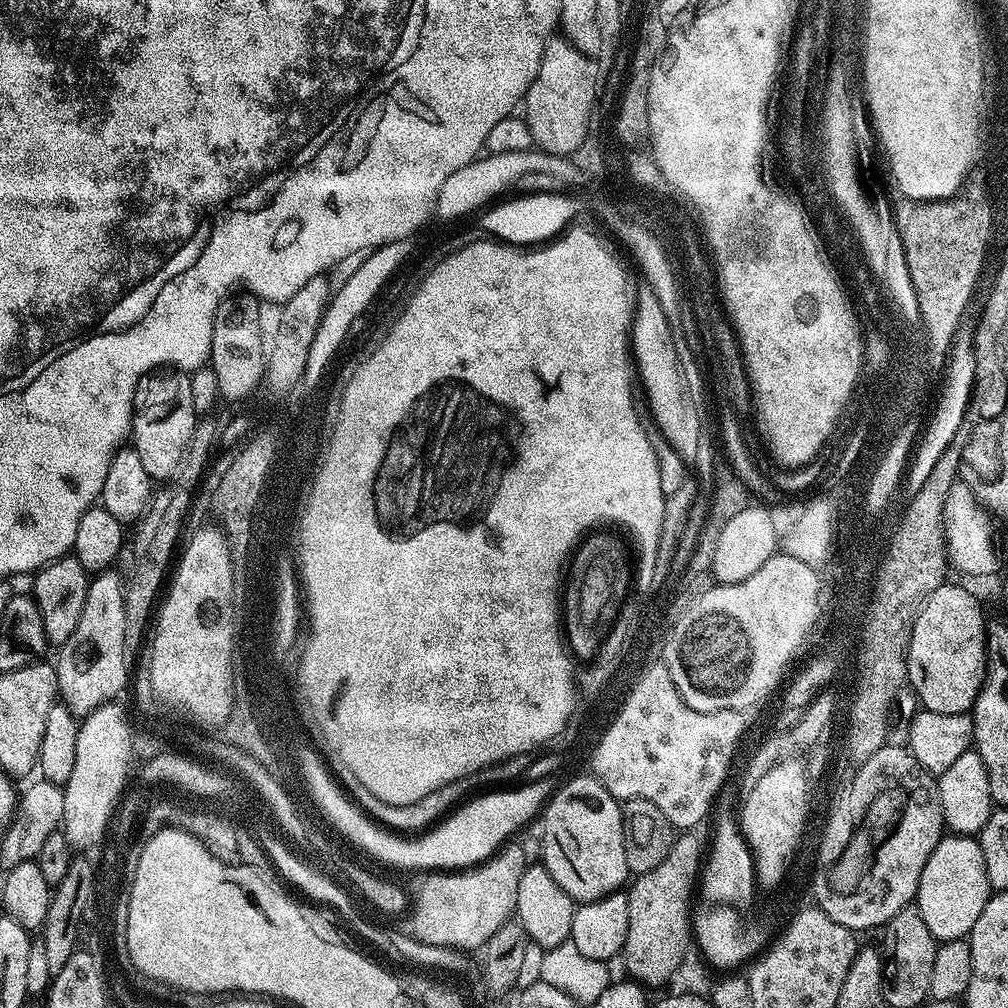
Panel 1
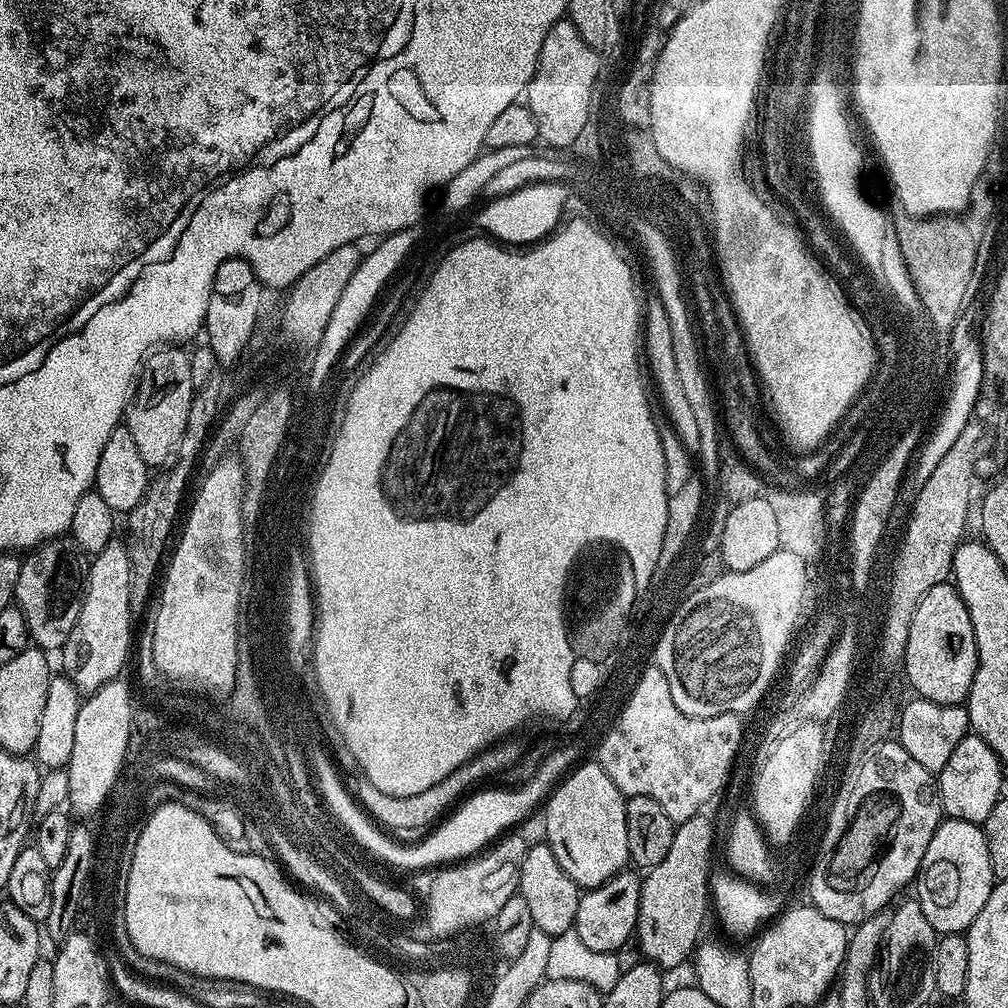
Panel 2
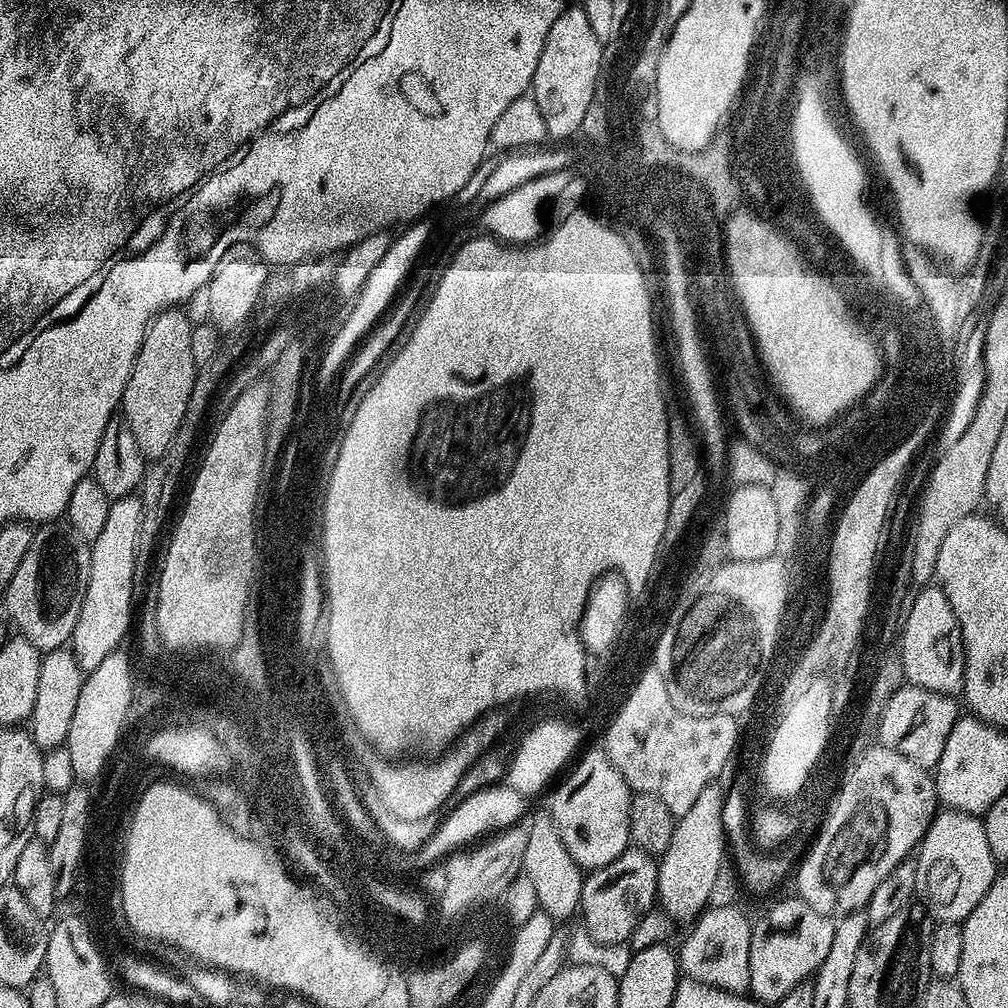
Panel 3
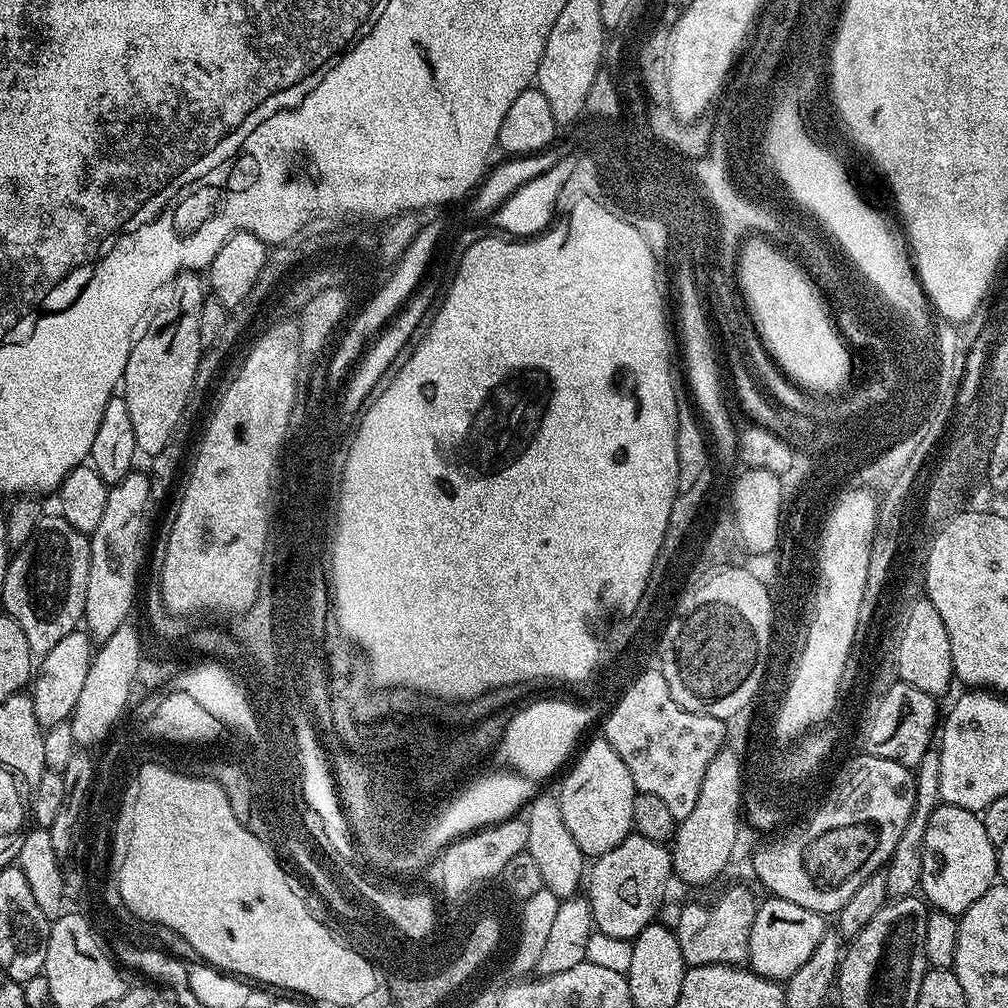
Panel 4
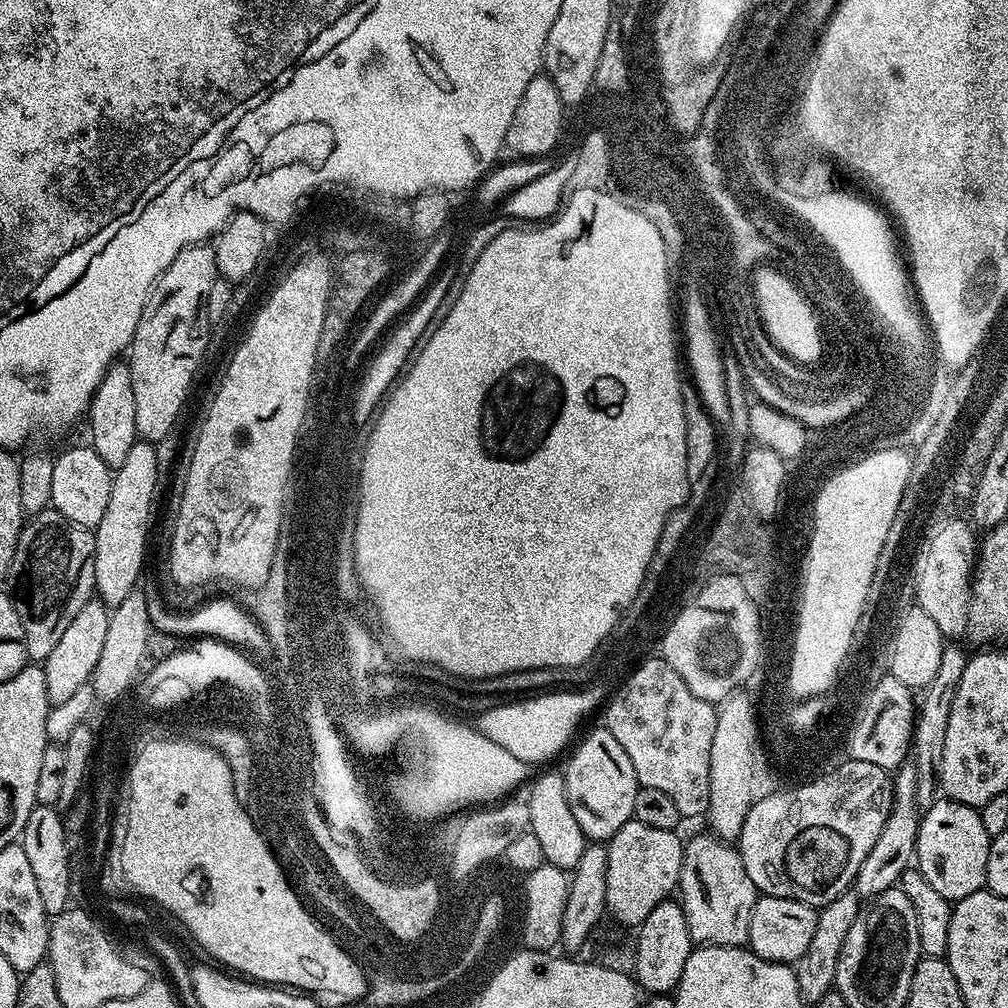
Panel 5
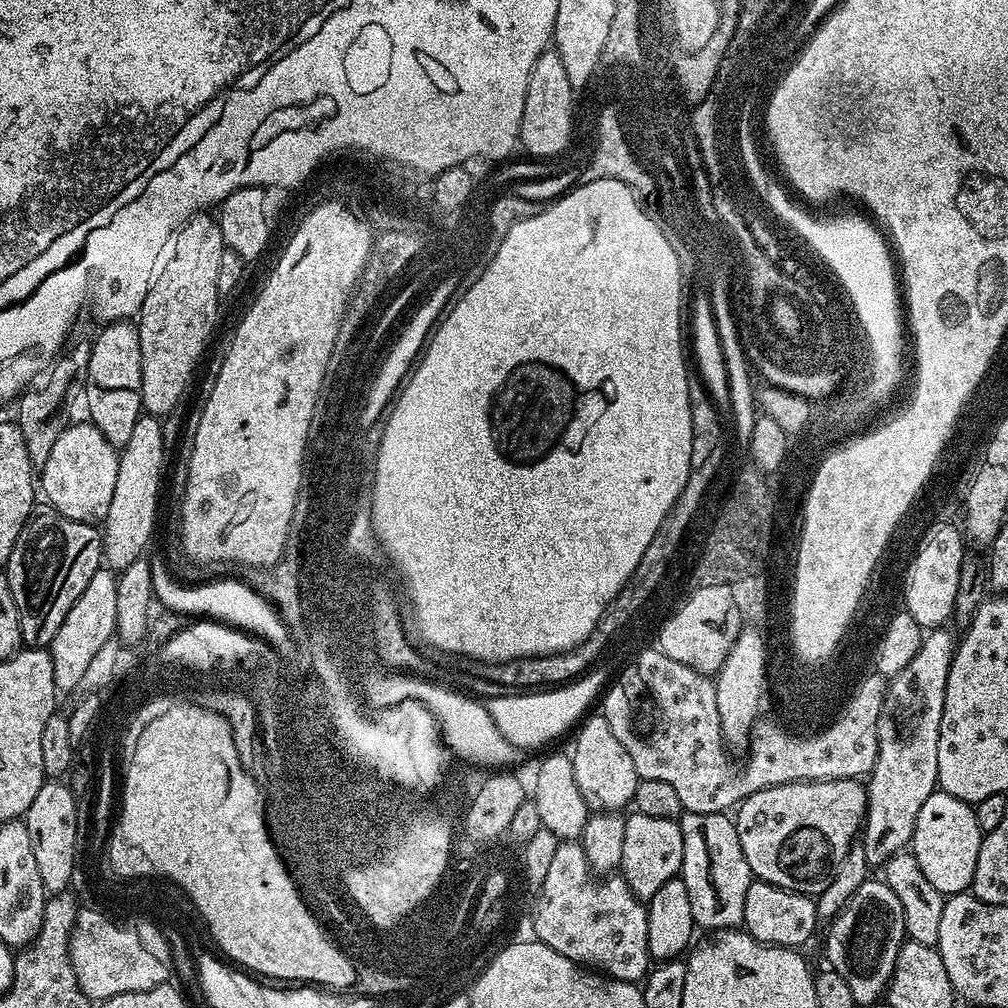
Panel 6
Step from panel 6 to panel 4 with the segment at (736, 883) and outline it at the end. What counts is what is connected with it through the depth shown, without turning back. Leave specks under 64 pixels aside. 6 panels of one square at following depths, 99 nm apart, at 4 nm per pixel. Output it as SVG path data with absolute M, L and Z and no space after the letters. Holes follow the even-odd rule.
M740 884L726 889L717 900L709 904L686 905L674 923L685 965L694 968L715 964L743 965L748 959L750 930L754 926L757 907L758 900L752 897L751 890Z

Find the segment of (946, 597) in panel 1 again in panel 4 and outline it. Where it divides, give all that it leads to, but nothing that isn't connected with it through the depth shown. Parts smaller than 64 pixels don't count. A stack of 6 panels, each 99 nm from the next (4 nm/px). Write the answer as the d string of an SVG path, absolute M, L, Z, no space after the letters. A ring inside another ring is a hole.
M917 598L909 606L909 617L900 630L897 642L897 677L903 683L914 686L926 694L940 698L954 684L952 659L950 658L950 634L942 623L942 614L934 610L927 598Z

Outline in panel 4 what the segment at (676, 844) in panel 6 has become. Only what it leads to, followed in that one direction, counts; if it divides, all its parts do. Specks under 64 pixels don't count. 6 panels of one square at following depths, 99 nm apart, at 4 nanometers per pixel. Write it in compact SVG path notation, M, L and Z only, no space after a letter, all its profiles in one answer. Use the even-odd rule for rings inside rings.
M630 834L614 850L606 850L606 854L595 857L586 872L586 895L592 911L592 922L595 931L610 934L610 938L622 938L633 941L646 925L657 919L656 911L668 892L668 883L673 883L672 854L665 845L650 842L650 838Z

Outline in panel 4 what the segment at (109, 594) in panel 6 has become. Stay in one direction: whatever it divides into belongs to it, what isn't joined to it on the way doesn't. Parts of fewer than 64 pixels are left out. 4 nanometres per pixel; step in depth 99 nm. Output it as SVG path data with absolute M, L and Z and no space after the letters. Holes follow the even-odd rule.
M77 630L66 634L62 642L54 645L54 650L50 650L44 656L39 657L38 667L34 672L34 679L30 684L30 695L34 706L34 718L38 718L41 729L53 728L56 724L65 723L71 717L74 706L78 706L78 697L82 695L82 685L86 683L86 674L90 674L92 657L94 655L94 641L87 631Z

